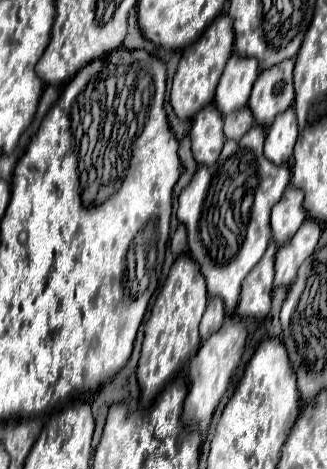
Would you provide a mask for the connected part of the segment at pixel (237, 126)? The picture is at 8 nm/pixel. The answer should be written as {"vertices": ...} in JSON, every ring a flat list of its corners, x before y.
{"vertices":[[241,108,241,110,225,116,223,120,225,120,225,136,229,140,243,138,243,134,253,126,253,114,249,108]]}

